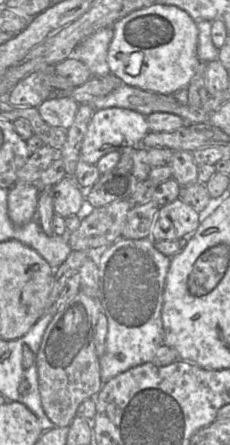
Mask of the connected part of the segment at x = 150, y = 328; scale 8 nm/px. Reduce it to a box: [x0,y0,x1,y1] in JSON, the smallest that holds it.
[96,237,171,386]

